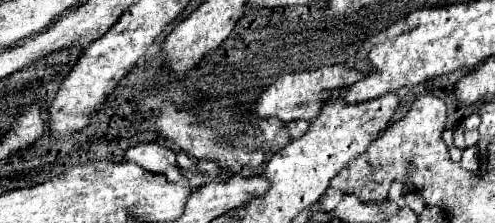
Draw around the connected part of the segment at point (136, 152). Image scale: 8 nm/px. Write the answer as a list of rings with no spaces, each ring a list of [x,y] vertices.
[[[141,142],[137,146],[131,146],[125,152],[125,160],[133,160],[149,172],[165,174],[169,182],[185,182],[185,176],[175,162],[175,152],[165,148],[163,144]]]

